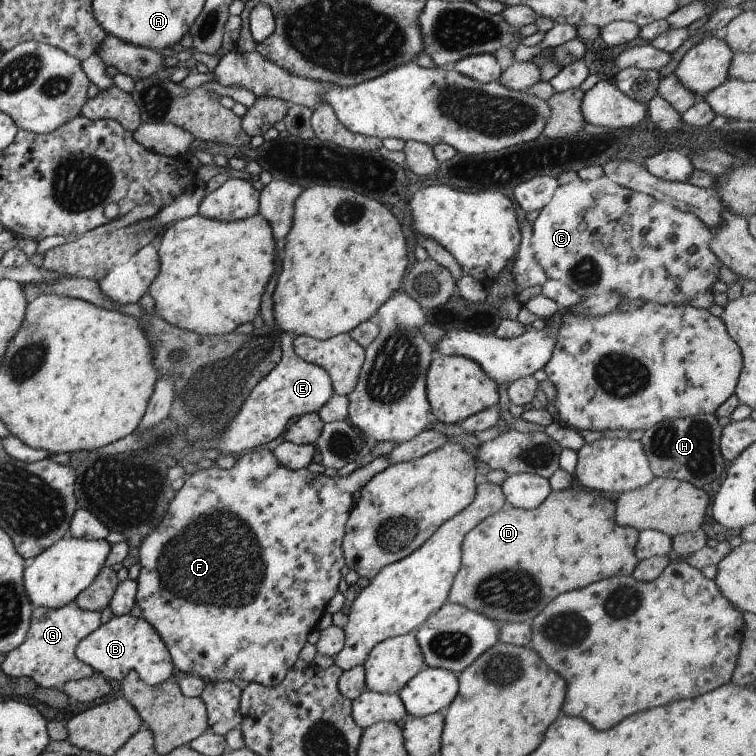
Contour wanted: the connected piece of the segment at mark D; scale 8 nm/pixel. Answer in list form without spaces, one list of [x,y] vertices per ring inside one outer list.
[[[568,488],[551,491],[543,504],[535,510],[517,510],[507,502],[503,510],[489,515],[471,532],[465,534],[459,570],[455,573],[446,602],[457,603],[469,610],[481,612],[487,618],[503,622],[531,622],[535,612],[541,612],[557,594],[583,588],[591,582],[609,576],[629,576],[638,563],[634,555],[639,533],[633,527],[621,528],[613,522],[615,506],[611,500],[587,492]]]

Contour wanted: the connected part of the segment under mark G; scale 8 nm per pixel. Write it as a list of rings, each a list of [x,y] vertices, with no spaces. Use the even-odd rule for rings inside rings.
[[[75,601],[58,609],[33,607],[26,639],[5,655],[1,668],[5,674],[13,678],[31,678],[44,689],[60,688],[66,682],[90,677],[94,670],[81,662],[75,656],[74,650],[79,642],[100,626],[99,611],[82,609]]]

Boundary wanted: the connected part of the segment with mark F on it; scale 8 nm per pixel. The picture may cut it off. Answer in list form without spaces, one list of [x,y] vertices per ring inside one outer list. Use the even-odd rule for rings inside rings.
[[[268,449],[253,450],[235,459],[230,468],[212,467],[199,469],[184,480],[167,507],[167,514],[160,520],[156,529],[148,532],[138,550],[138,562],[141,570],[136,582],[136,606],[143,611],[145,619],[157,632],[170,654],[171,664],[177,675],[193,675],[208,678],[209,682],[248,680],[266,687],[279,684],[293,662],[299,656],[299,650],[305,646],[307,635],[315,629],[325,606],[337,592],[337,584],[341,580],[341,568],[344,565],[341,541],[344,535],[345,522],[349,518],[353,502],[353,492],[369,482],[371,477],[379,474],[385,467],[392,465],[387,457],[373,458],[364,466],[359,465],[345,477],[334,475],[327,477],[323,473],[312,473],[307,467],[291,470],[280,465],[276,456]]]

